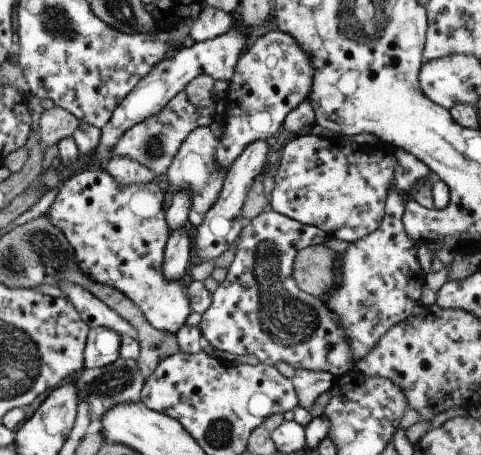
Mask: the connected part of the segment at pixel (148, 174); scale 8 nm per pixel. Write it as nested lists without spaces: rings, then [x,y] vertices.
[[[129,156],[112,157],[104,164],[104,168],[113,176],[114,180],[125,185],[149,183],[156,177],[151,168],[140,164]]]

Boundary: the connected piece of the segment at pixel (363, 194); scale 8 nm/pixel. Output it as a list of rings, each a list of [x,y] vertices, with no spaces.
[[[312,131],[298,134],[282,150],[280,166],[274,178],[271,192],[271,208],[282,216],[297,220],[302,224],[321,228],[328,238],[339,238],[353,243],[374,232],[385,213],[385,202],[395,182],[398,161],[396,148],[388,143],[359,145],[340,137],[324,137]]]

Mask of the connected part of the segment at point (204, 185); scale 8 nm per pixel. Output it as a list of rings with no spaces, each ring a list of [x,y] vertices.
[[[196,127],[184,139],[167,170],[167,178],[170,181],[168,198],[178,189],[188,189],[193,194],[188,215],[192,226],[200,226],[207,212],[218,200],[223,187],[223,178],[228,172],[228,169],[220,169],[216,164],[215,154],[218,143],[219,140],[214,136],[210,127]]]

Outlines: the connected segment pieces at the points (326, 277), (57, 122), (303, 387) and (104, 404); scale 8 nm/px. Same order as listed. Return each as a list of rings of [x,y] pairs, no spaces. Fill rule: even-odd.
[[[324,244],[302,249],[293,264],[292,278],[309,295],[330,293],[334,286],[334,255],[330,248]]]
[[[58,105],[44,109],[38,120],[43,152],[45,152],[47,146],[57,144],[61,138],[72,137],[80,123],[74,114]]]
[[[296,369],[296,375],[291,381],[297,392],[299,406],[314,412],[314,402],[318,400],[320,394],[331,390],[334,379],[334,376],[324,371]]]
[[[118,360],[108,366],[95,369],[85,369],[76,380],[79,402],[86,399],[91,406],[91,421],[98,420],[109,408],[120,403],[135,403],[141,400],[141,390],[145,383],[144,375],[138,366],[137,360]]]

